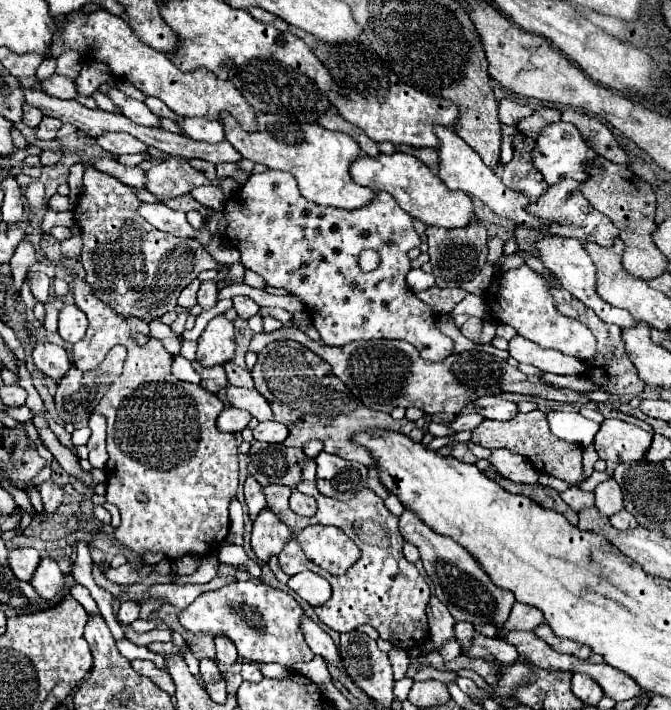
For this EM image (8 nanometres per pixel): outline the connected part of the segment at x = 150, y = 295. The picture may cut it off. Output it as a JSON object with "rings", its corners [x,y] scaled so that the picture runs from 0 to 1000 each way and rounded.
{"rings":[[[128,237],[125,242],[125,265],[116,276],[116,287],[110,293],[110,313],[122,324],[122,375],[128,380],[128,397],[134,397],[137,408],[155,423],[167,425],[167,431],[176,437],[176,442],[194,442],[206,445],[218,454],[244,445],[247,439],[256,439],[262,434],[262,420],[271,411],[274,403],[280,403],[301,380],[331,375],[319,369],[319,363],[301,349],[301,344],[289,335],[262,335],[256,330],[238,327],[230,318],[224,318],[206,299],[212,282],[203,273],[203,265],[182,259],[179,254],[167,251],[164,245],[146,242],[140,237]]]}

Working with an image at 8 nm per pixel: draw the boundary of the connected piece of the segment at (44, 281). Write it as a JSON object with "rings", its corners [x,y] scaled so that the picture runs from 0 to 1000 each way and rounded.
{"rings":[[[51,383],[51,386],[45,386],[39,394],[45,397],[45,408],[48,408],[48,414],[54,417],[54,423],[69,425],[69,423],[72,423],[72,408],[75,408],[77,392],[69,389],[66,383]]]}

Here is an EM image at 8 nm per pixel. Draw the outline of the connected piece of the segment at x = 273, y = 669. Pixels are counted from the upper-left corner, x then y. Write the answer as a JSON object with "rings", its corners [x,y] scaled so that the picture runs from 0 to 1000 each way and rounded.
{"rings":[[[390,935],[390,949],[396,952],[396,955],[420,955],[420,958],[426,958],[426,955],[432,955],[432,952],[441,952],[441,946],[435,946],[432,941],[426,941],[426,938],[414,938],[414,935]]]}

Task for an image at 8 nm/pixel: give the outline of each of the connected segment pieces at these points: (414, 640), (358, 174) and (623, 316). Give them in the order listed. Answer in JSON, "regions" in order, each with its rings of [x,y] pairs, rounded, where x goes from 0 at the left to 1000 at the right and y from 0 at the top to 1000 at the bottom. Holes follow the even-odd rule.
{"regions":[[[[456,651],[450,662],[450,676],[441,685],[441,690],[462,696],[474,707],[474,721],[462,730],[444,727],[432,718],[429,701],[435,690],[429,685],[393,685],[399,715],[432,744],[453,744],[459,738],[492,738],[504,744],[516,744],[519,755],[528,758],[528,763],[537,772],[537,789],[510,811],[495,811],[477,797],[471,797],[465,789],[456,786],[444,763],[429,763],[423,775],[414,780],[417,797],[429,811],[444,808],[447,803],[465,803],[477,811],[486,811],[495,825],[495,842],[471,856],[474,870],[501,890],[522,890],[531,887],[539,879],[551,879],[563,887],[569,901],[584,904],[590,913],[614,915],[623,913],[638,899],[638,876],[635,876],[635,851],[641,842],[641,828],[623,800],[608,792],[599,780],[602,758],[593,746],[593,727],[587,727],[575,713],[572,704],[557,696],[551,687],[542,687],[534,699],[528,699],[519,707],[507,707],[498,701],[489,701],[471,690],[471,651]],[[551,749],[566,749],[566,769],[557,769],[548,763]]],[[[587,214],[581,220],[563,217],[563,223],[537,220],[522,234],[525,254],[537,262],[548,262],[554,268],[572,268],[581,270],[593,287],[614,301],[614,307],[623,307],[626,313],[638,318],[656,318],[665,324],[674,321],[694,321],[706,313],[706,287],[700,276],[683,270],[674,270],[662,262],[662,256],[632,231],[623,228],[623,223],[599,214]]],[[[814,332],[814,335],[805,335],[796,346],[802,355],[805,355],[805,363],[811,369],[811,375],[832,389],[838,406],[844,406],[855,420],[861,420],[867,428],[873,428],[876,434],[882,434],[900,454],[906,456],[918,456],[924,459],[927,465],[933,462],[945,462],[951,454],[933,439],[933,437],[924,437],[924,434],[915,434],[909,431],[906,425],[900,425],[891,411],[888,411],[888,375],[882,369],[882,363],[876,361],[876,355],[870,352],[867,341],[864,338],[855,338],[855,335],[835,335],[835,332]]]]}

